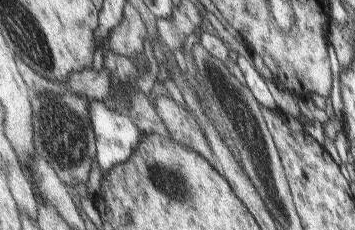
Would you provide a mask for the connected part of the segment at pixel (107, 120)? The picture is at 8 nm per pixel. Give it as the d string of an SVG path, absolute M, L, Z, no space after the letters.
M91 101L90 120L95 130L97 158L104 179L116 164L132 158L143 132L127 112L112 110L105 101Z

